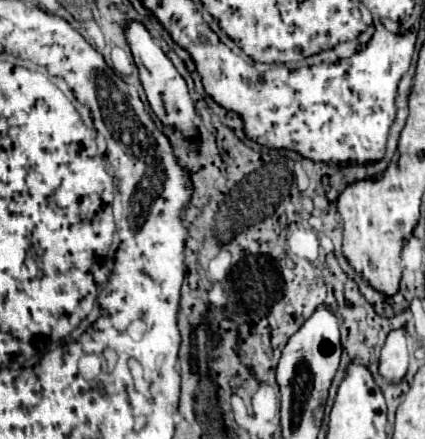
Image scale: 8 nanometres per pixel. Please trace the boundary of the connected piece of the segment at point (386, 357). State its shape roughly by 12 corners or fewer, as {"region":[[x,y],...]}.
{"region":[[391,331],[379,357],[379,375],[401,383],[409,363],[409,339]]}

